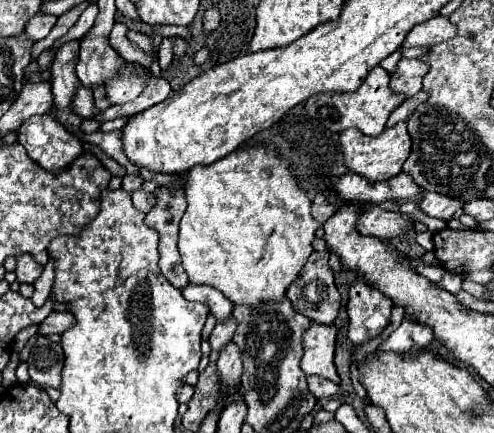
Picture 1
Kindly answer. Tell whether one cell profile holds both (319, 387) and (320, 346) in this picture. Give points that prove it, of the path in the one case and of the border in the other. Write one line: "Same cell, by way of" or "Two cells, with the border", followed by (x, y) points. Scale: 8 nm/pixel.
Two cells, with the border (306, 376), (322, 376), (323, 378), (327, 378), (327, 380), (332, 380), (333, 382), (340, 384)

